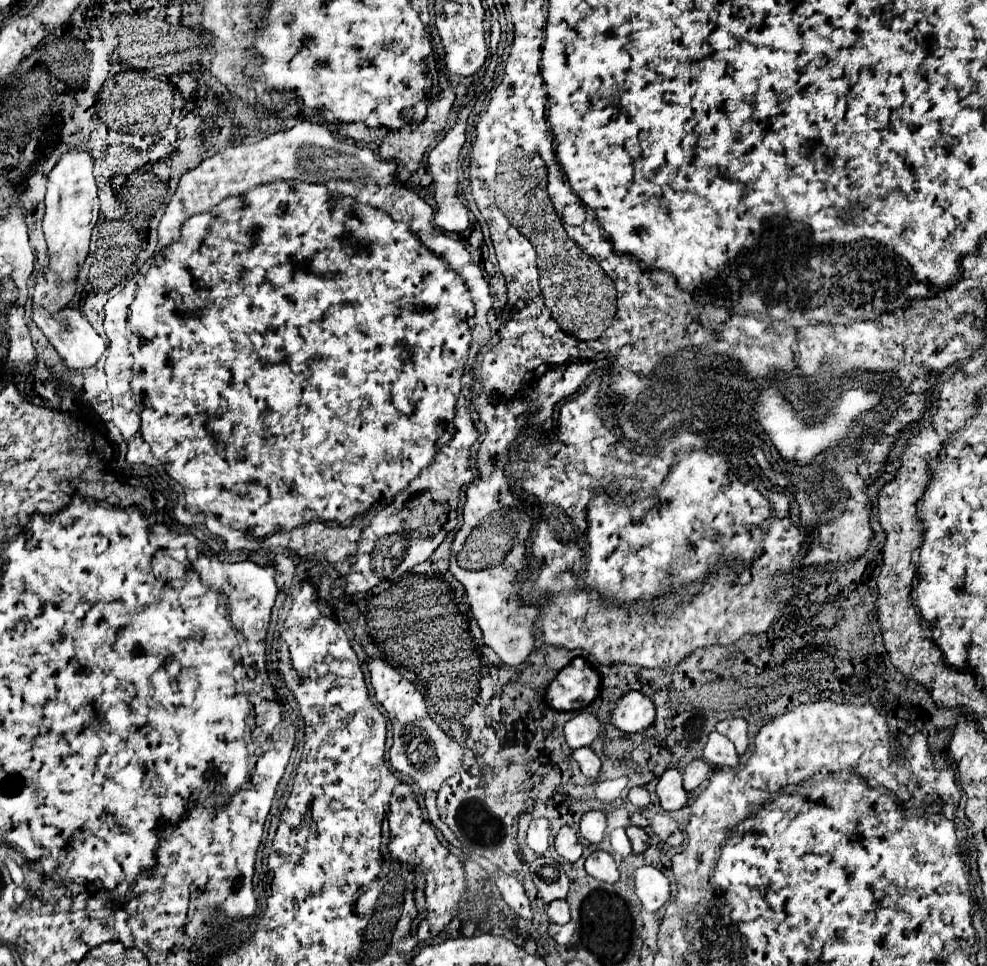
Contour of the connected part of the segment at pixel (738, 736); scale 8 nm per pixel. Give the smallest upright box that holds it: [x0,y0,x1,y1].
[716,718,748,756]

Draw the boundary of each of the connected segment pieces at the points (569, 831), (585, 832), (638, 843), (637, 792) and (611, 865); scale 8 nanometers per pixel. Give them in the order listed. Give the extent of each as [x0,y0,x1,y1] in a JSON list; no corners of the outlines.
[[554,826,584,862],[580,810,608,844],[626,826,650,854],[628,788,650,808],[586,850,618,882]]

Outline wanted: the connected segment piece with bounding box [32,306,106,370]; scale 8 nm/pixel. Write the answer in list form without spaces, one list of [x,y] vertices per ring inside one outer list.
[[[34,308],[34,324],[42,330],[42,334],[48,338],[48,342],[56,348],[58,356],[64,360],[66,368],[70,370],[84,370],[84,368],[90,368],[94,366],[100,356],[104,354],[106,350],[106,344],[104,340],[100,338],[100,334],[90,326],[90,322],[82,316],[80,310],[72,310],[72,308],[64,308],[60,310],[58,314],[46,314],[38,308]]]

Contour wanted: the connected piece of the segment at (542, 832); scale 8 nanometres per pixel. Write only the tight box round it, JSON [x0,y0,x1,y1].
[526,818,550,854]

